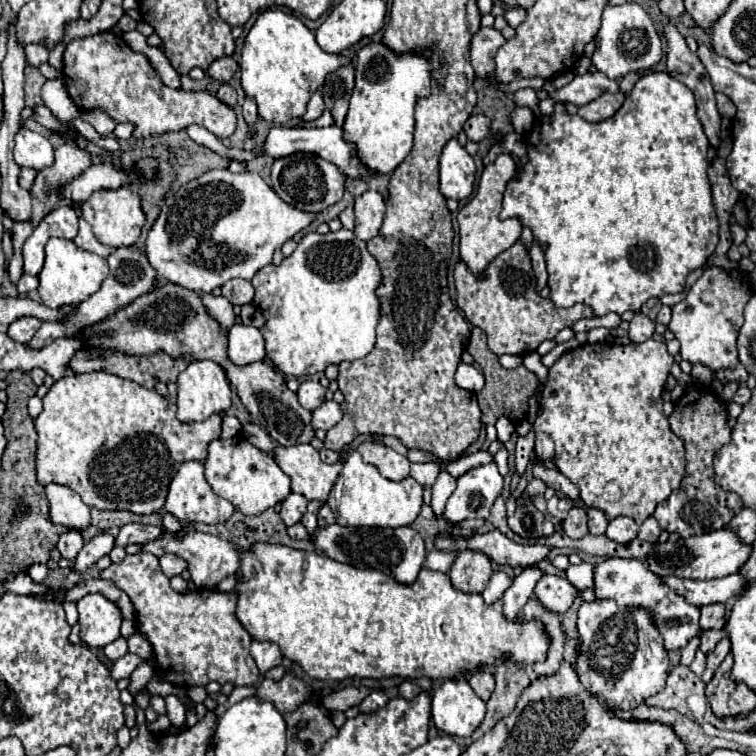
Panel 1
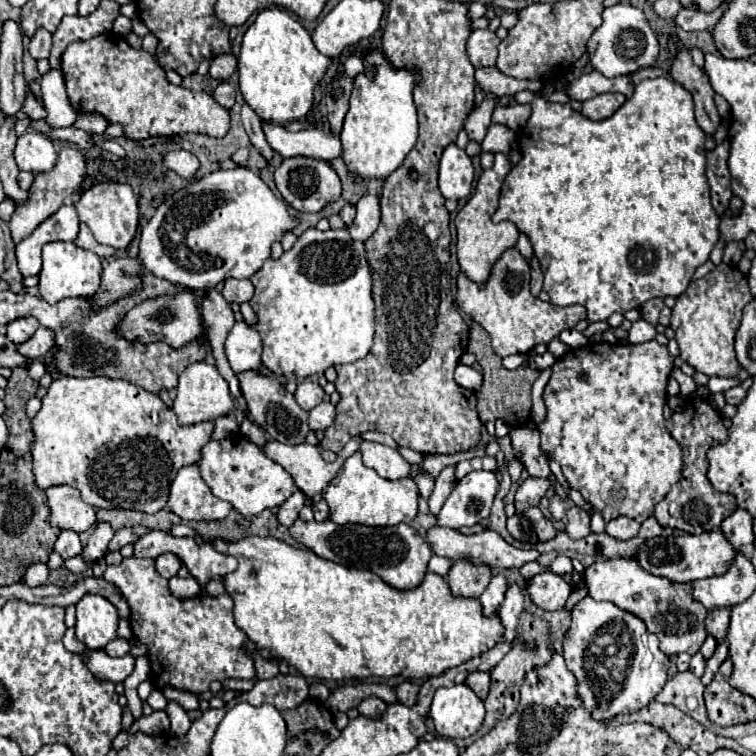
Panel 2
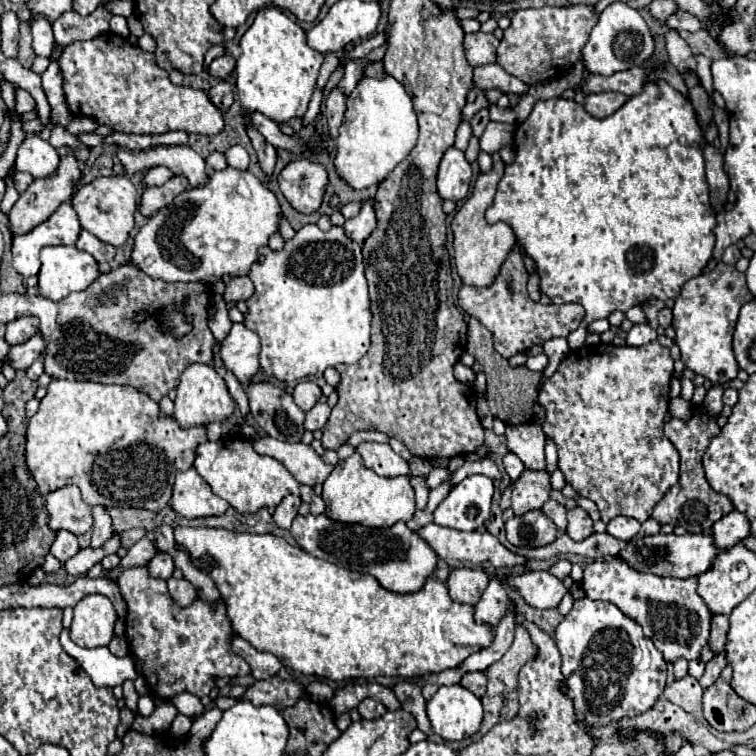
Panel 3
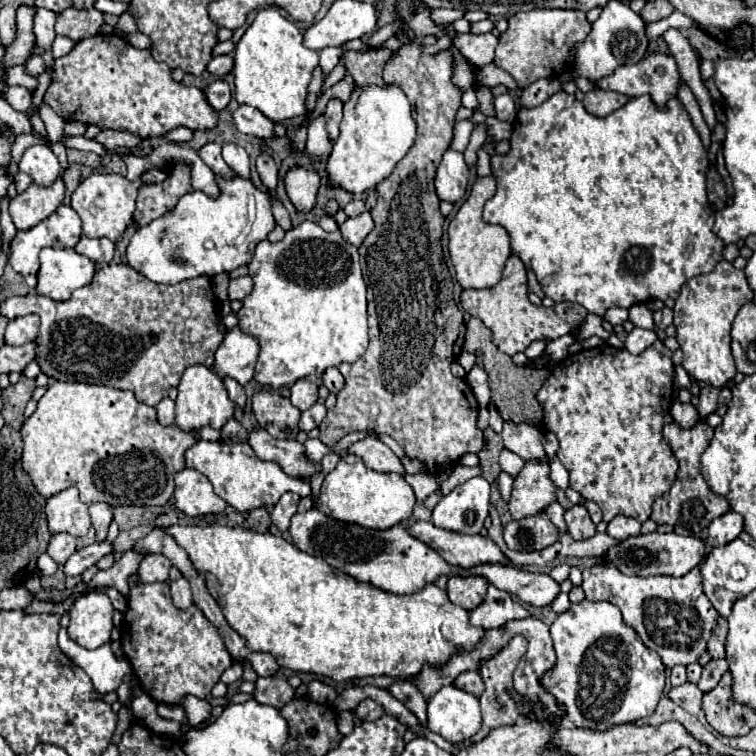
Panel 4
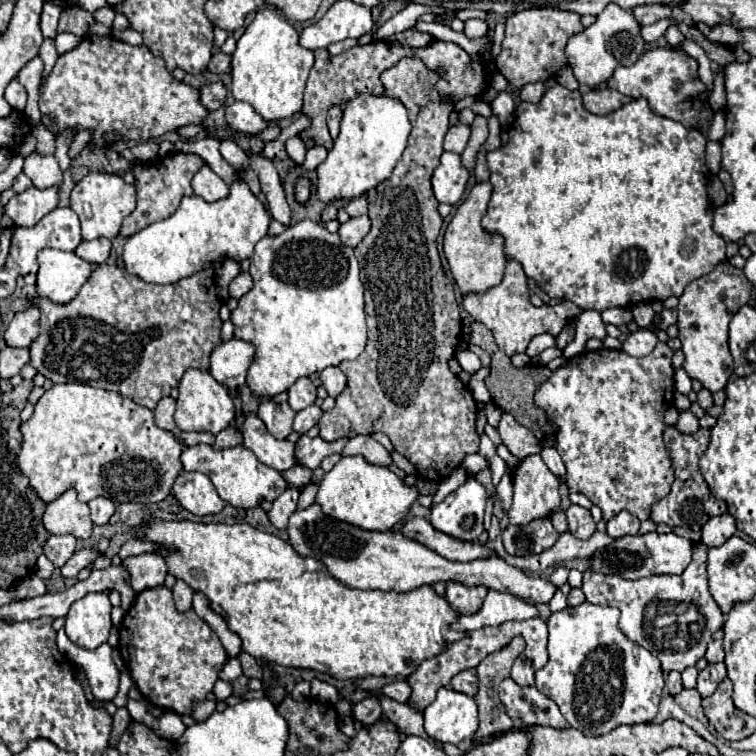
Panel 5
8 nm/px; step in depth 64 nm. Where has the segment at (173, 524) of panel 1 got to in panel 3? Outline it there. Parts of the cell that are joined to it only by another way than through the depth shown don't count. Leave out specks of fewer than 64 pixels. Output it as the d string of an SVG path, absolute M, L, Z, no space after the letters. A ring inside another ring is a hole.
M176 526L174 528L174 538L180 546L184 546L184 550L194 558L202 558L202 556L210 556L210 560L214 562L214 568L208 572L208 576L214 580L218 592L220 592L220 600L226 602L226 616L232 622L232 628L238 636L242 636L244 640L248 640L256 650L260 652L270 652L274 654L286 668L292 668L294 672L300 674L312 674L312 676L320 676L320 678L330 678L330 680L344 680L344 678L374 678L374 676L402 676L402 678L420 678L432 672L442 672L448 668L454 668L458 664L462 664L470 654L488 648L494 640L494 628L490 628L490 624L476 624L474 622L474 606L468 604L456 604L454 600L450 600L448 596L448 588L446 584L438 582L434 576L428 578L428 582L424 584L422 590L412 592L412 594L396 594L396 592L388 592L386 588L382 588L370 574L360 574L360 572L350 572L346 568L340 568L332 562L320 560L310 556L308 552L304 552L298 546L290 546L284 538L274 536L274 534L248 534L248 532L234 532L234 530L226 530L226 528L182 528Z

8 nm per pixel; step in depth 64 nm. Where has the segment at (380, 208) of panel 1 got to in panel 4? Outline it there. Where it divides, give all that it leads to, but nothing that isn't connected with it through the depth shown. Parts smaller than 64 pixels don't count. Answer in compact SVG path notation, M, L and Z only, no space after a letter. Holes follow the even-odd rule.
M362 212L360 216L356 218L348 218L342 226L340 226L340 232L342 232L342 238L354 246L360 246L362 240L372 232L374 228L374 222L372 222L372 216L370 212Z

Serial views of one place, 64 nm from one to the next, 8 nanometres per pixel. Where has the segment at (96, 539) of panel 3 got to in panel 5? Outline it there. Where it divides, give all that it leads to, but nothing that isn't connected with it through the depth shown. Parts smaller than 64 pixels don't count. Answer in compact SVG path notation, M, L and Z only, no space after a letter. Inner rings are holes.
M102 496L90 500L88 506L90 506L90 512L92 512L92 522L94 522L96 526L104 526L104 524L108 524L110 516L112 516L114 510L116 510L114 500L110 500L110 498L102 498Z

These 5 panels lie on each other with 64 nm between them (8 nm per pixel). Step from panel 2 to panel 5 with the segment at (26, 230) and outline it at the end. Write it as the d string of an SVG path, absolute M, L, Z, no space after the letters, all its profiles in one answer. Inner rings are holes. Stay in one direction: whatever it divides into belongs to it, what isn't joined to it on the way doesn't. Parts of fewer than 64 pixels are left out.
M28 188L22 194L16 194L4 206L4 212L12 218L16 226L34 226L44 218L50 210L58 206L58 188Z

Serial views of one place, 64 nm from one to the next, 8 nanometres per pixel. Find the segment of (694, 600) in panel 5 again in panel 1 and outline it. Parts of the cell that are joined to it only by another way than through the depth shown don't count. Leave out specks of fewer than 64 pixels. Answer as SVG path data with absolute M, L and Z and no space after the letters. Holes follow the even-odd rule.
M606 558L604 562L594 566L594 594L598 600L614 600L618 606L636 606L646 608L652 614L654 626L660 630L664 638L666 650L680 650L692 638L700 636L700 608L688 604L684 596L668 588L660 576L652 574L640 560L636 558Z

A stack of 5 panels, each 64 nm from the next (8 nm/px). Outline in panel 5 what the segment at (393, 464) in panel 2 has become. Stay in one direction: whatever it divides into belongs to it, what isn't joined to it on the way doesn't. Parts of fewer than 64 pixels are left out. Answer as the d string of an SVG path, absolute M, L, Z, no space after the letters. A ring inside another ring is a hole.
M354 436L348 440L348 444L344 446L344 450L340 452L340 456L354 456L360 454L364 456L370 464L378 464L378 466L390 466L390 454L384 446L380 446L376 440L372 440L370 436Z

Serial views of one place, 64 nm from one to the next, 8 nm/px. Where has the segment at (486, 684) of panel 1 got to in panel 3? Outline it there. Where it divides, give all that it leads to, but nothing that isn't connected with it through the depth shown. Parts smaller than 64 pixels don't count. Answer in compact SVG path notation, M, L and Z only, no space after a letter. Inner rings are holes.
M466 672L460 680L460 686L468 688L472 694L482 698L486 694L486 676L484 672Z

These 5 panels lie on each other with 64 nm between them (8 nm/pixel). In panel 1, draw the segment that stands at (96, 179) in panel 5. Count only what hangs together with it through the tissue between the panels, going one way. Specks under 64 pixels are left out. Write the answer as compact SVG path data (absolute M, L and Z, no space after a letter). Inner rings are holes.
M120 186L116 190L96 190L82 206L80 206L80 214L82 218L92 226L94 236L108 246L114 248L124 248L124 246L132 246L138 236L140 230L144 226L144 212L140 208L140 196L134 194L128 186Z

